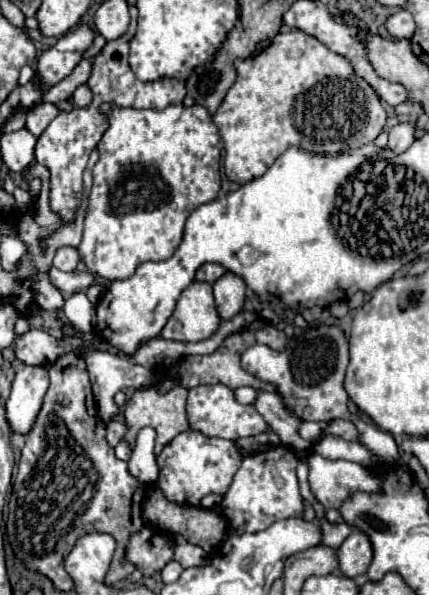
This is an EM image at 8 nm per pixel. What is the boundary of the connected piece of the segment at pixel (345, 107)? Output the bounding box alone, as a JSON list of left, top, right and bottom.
[212,30,386,184]

